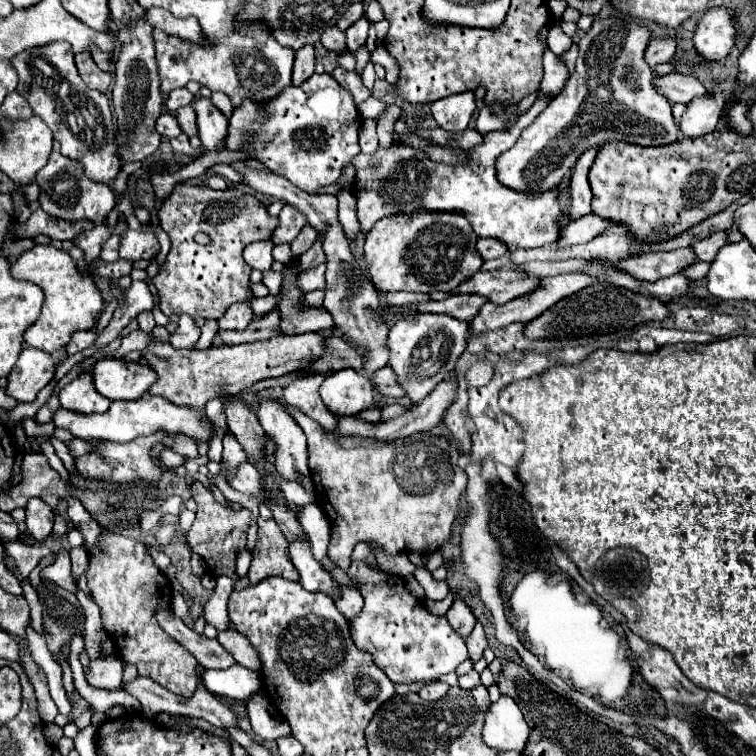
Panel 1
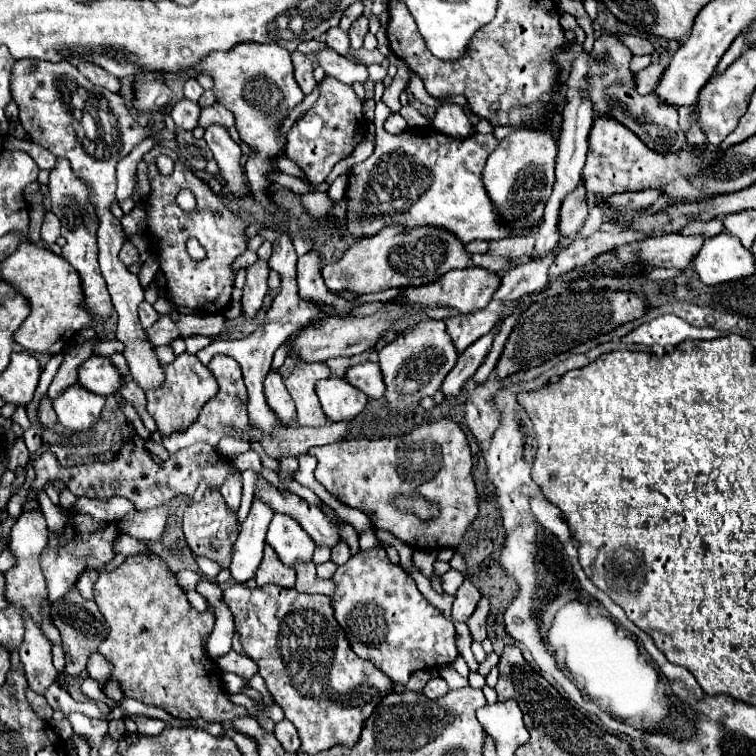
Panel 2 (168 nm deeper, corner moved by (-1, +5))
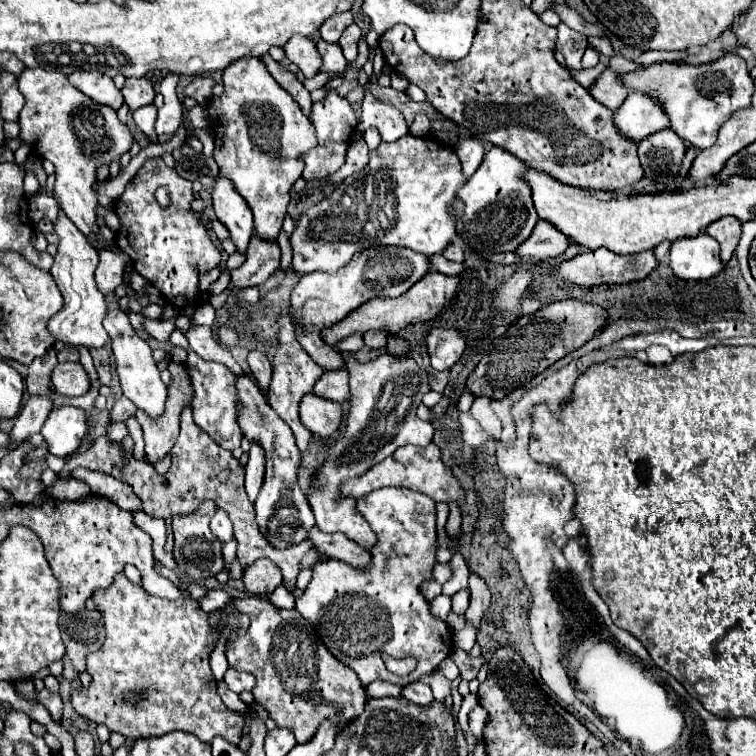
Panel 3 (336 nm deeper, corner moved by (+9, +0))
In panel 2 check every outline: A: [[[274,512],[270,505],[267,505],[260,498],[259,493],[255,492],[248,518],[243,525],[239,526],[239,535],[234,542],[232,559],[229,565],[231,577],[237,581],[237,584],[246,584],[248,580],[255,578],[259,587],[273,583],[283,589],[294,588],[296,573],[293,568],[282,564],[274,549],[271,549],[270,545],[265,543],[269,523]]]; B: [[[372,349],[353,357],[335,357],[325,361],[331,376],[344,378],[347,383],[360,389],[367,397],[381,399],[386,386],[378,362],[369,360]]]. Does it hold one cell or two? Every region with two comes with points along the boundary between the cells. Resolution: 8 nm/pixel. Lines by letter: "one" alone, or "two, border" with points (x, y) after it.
A: two, border (266, 544), (262, 549), (262, 558), (255, 571), (255, 577)
B: two, border (369, 360), (350, 366), (342, 375), (343, 377)

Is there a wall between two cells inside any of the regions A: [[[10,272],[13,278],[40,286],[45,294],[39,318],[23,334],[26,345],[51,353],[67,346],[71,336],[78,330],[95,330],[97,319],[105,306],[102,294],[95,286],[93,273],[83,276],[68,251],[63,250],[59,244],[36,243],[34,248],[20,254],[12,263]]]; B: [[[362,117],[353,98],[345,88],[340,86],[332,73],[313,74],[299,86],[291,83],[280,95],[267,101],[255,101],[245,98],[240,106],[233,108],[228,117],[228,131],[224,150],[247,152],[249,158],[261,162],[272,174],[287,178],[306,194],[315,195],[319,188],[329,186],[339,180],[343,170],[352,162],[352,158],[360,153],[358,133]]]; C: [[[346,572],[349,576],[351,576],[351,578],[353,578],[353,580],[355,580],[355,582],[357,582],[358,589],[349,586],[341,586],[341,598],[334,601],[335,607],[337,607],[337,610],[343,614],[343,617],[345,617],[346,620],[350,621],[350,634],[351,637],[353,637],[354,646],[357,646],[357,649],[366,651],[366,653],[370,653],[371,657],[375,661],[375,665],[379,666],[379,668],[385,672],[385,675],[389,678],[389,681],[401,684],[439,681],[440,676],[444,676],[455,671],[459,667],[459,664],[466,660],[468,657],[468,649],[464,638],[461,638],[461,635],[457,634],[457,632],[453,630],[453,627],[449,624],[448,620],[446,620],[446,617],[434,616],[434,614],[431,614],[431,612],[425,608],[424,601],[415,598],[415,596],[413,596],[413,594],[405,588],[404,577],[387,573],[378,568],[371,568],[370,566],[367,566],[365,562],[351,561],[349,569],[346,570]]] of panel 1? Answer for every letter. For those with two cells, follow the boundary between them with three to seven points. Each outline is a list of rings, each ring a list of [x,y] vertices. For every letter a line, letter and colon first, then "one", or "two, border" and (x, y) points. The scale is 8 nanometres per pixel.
A: one
B: one
C: two, border (358, 589), (363, 605), (351, 621)

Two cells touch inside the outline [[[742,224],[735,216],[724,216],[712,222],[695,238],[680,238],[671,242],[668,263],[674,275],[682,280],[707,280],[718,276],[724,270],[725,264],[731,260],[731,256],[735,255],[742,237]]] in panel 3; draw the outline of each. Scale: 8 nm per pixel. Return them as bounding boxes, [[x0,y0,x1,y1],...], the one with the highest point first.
[[705,216,743,264],[668,232,724,280]]

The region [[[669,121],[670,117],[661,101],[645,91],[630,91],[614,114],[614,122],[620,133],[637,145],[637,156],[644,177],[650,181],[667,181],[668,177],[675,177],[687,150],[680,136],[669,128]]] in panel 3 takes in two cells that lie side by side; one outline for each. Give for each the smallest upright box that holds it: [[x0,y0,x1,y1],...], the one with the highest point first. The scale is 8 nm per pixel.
[[614,91,669,144],[636,128,687,181]]

